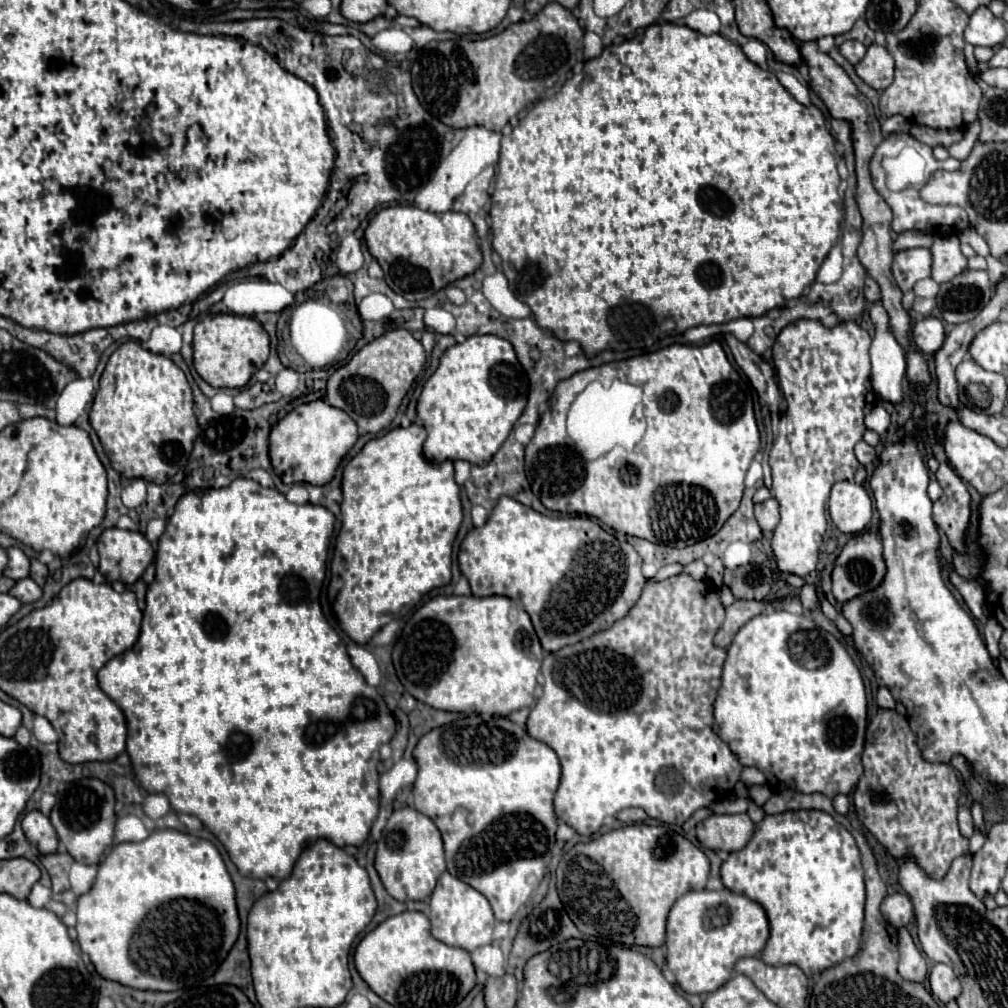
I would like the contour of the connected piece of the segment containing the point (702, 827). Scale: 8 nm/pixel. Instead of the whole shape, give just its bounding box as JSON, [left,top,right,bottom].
[697,814,755,852]

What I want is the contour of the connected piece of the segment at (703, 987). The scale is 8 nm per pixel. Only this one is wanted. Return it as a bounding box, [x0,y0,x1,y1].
[667,890,769,994]

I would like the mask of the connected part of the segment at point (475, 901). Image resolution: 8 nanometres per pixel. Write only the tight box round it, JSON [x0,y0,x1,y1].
[429,872,495,952]

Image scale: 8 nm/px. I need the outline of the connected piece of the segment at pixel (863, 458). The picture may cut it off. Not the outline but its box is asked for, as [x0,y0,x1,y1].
[855,440,877,466]

